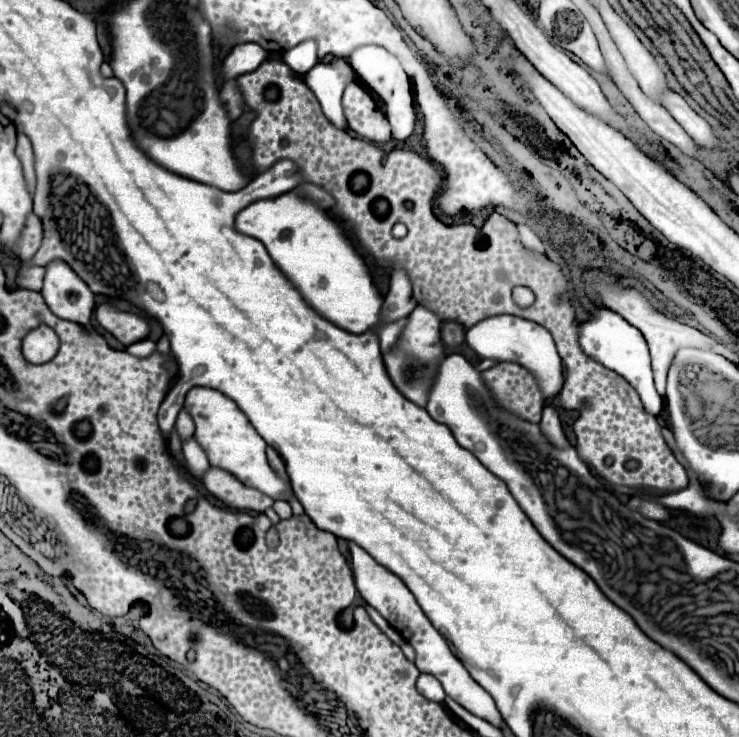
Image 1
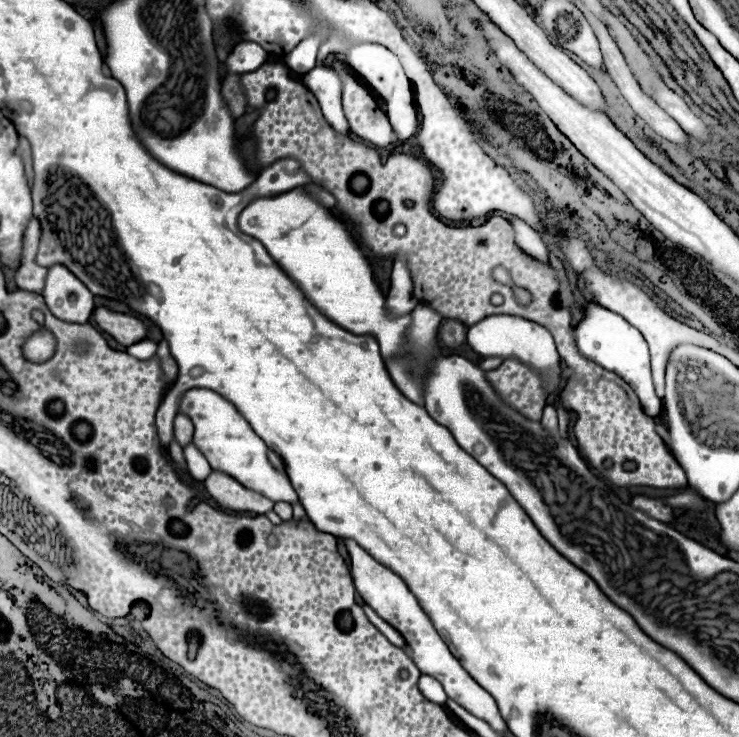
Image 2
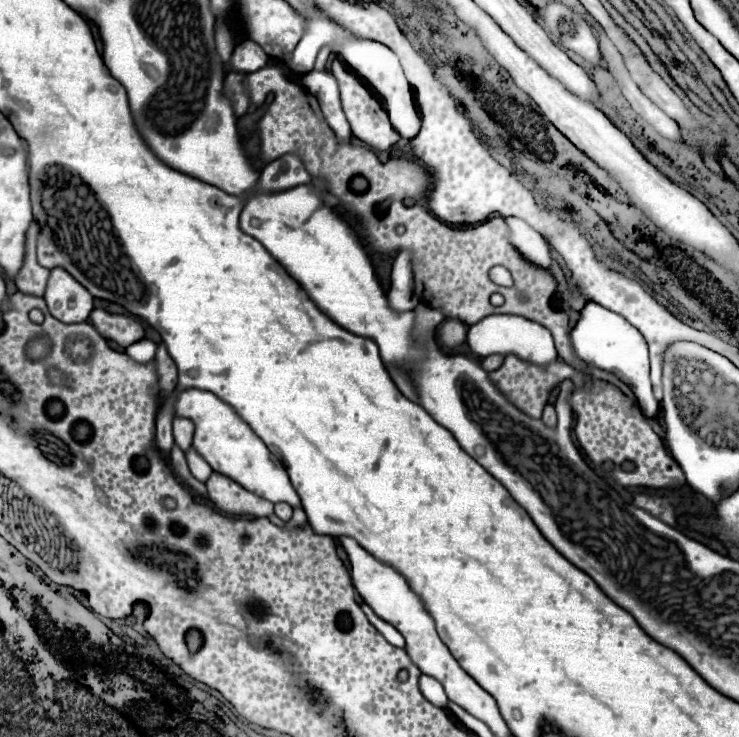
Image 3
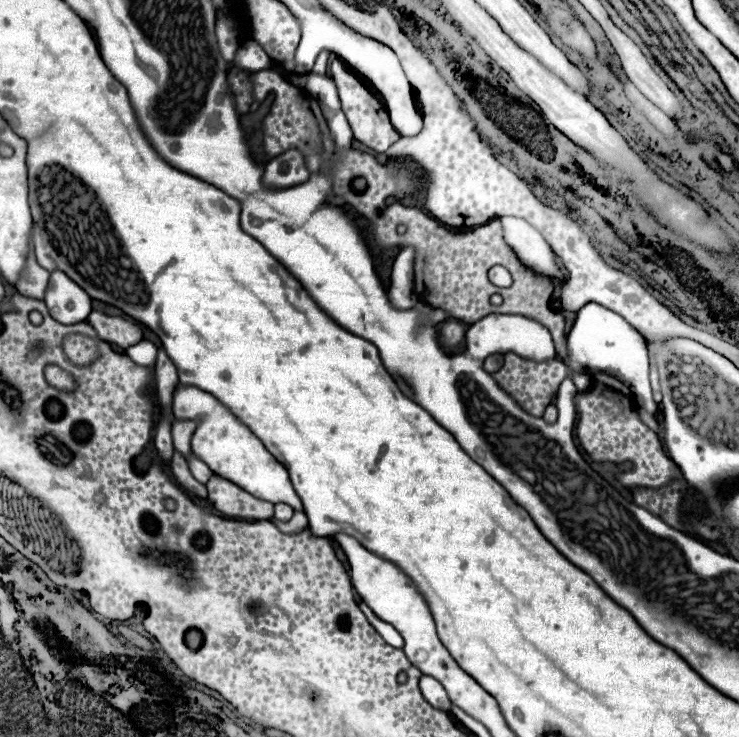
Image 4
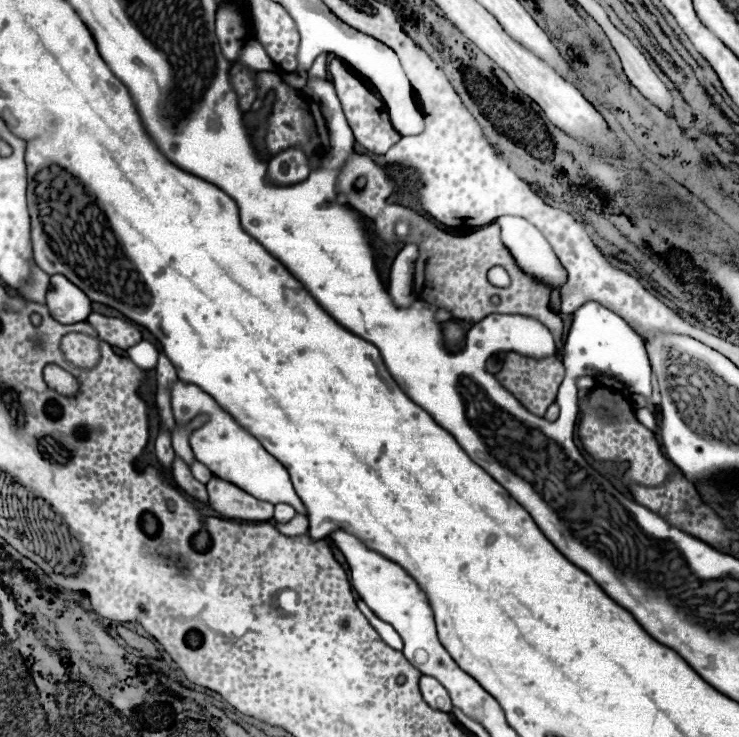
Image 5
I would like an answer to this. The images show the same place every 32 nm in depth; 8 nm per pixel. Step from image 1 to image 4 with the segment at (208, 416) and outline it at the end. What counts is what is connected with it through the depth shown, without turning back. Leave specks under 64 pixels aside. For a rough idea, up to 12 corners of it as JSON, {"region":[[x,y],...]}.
{"region":[[176,384],[192,452],[272,504],[304,512],[286,468],[212,394]]}

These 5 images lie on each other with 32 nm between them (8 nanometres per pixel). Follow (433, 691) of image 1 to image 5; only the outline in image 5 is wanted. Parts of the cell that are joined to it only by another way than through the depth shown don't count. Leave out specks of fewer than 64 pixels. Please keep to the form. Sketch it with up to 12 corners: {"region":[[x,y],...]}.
{"region":[[432,676],[420,678],[424,702],[440,712],[450,712],[446,688]]}

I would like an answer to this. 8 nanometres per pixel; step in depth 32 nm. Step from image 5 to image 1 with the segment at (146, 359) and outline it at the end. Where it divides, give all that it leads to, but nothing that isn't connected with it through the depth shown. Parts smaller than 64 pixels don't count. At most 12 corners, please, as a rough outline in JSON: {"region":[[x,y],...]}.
{"region":[[150,340],[130,344],[126,352],[148,358],[156,344]]}

